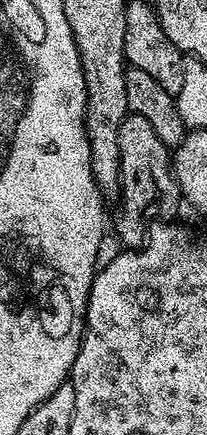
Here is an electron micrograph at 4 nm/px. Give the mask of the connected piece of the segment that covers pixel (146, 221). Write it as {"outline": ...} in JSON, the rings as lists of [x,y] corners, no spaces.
{"outline":[[[128,114],[119,125],[119,173],[121,174],[121,194],[119,204],[121,208],[117,211],[117,235],[121,238],[121,247],[125,249],[136,249],[144,244],[150,227],[158,221],[169,221],[174,218],[180,207],[183,207],[181,190],[177,179],[173,176],[173,165],[171,162],[171,151],[159,141],[155,129],[144,117],[135,114]]]}

